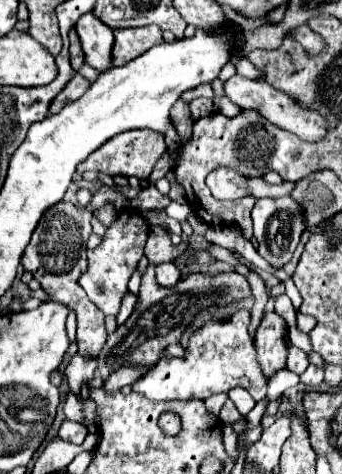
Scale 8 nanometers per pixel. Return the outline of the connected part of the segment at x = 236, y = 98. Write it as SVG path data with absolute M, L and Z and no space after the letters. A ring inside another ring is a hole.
M233 75L231 79L225 81L223 91L225 91L225 95L227 95L235 105L239 105L241 109L259 109L259 113L261 113L267 121L271 121L273 125L277 125L277 127L281 127L281 129L285 129L285 131L295 133L295 135L297 135L299 139L303 139L303 141L319 141L319 139L323 139L323 135L325 135L325 119L323 119L319 113L299 109L299 105L297 105L291 97L283 95L281 91L273 89L271 85L267 85L267 83L263 83L263 81L253 81L253 79L245 79L245 77Z

